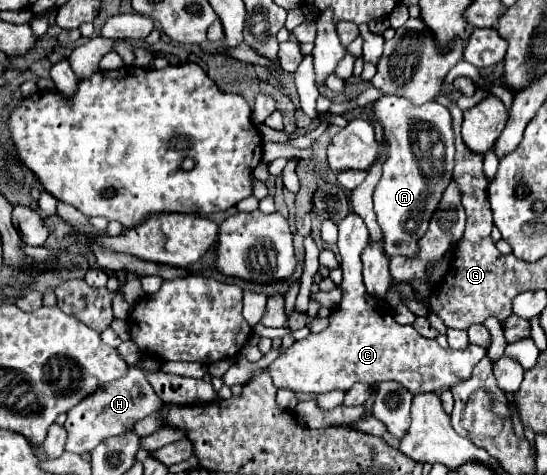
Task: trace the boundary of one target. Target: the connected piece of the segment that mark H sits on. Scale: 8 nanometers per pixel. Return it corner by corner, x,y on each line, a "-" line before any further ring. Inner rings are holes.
130,365
126,375
108,381
106,385
100,385
100,389
92,391
88,397
84,397
76,407
68,411
68,419
64,423
68,431
68,441
66,441
66,451
70,453
90,453
100,441
112,437
112,435
122,435
134,427
136,421
144,419
152,411
160,409
164,403
148,383
144,371
136,365

